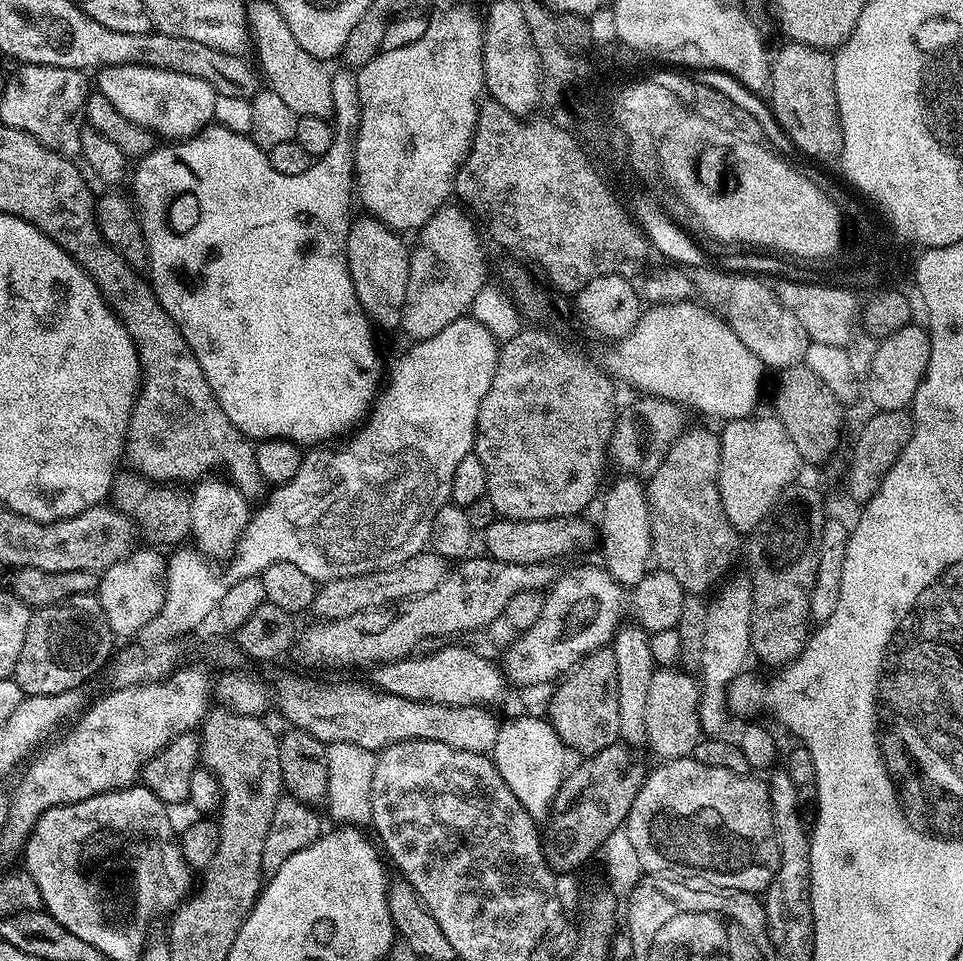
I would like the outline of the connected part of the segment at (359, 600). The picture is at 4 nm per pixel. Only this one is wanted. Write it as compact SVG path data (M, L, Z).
M425 550L414 554L414 558L406 558L406 562L398 562L398 566L390 566L386 570L378 570L370 574L358 574L350 578L323 581L316 589L316 597L311 611L324 620L346 618L350 614L365 612L367 608L382 608L397 600L409 600L411 596L421 596L434 586L444 581L450 571L447 559L434 551Z

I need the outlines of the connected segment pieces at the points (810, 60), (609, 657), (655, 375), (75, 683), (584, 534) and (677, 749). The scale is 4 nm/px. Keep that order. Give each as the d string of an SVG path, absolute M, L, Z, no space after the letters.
M785 43L785 48L777 50L770 60L770 93L772 92L772 112L780 123L780 128L792 139L792 144L808 156L832 156L840 151L842 130L840 111L834 90L833 57L823 48L805 44Z
M605 646L594 650L588 656L584 656L573 666L572 671L567 673L551 689L546 719L558 734L558 738L564 743L565 749L572 751L573 748L574 751L581 752L581 757L584 758L592 756L598 750L606 750L606 746L620 740L620 727L618 726L618 670L616 669L611 647Z
M674 300L672 303L653 303L647 310L641 311L640 321L627 334L619 337L613 343L616 345L605 354L604 360L602 359L603 367L606 369L608 375L617 381L625 380L630 387L637 388L637 393L657 396L663 400L670 400L677 406L683 406L685 404L686 407L694 408L706 416L717 416L720 422L740 420L744 416L753 415L757 411L756 403L760 400L760 387L763 386L764 375L766 375L764 363L754 354L750 354L750 350L746 350L746 346L742 346L742 342L738 342L738 334L734 334L734 330L730 330L727 319L721 318L719 315L716 317L714 313L707 312L703 307L708 309L703 303L693 302L691 300Z
M95 595L71 596L68 600L37 608L32 612L30 622L26 626L26 638L22 642L22 652L18 654L14 673L15 682L24 691L25 696L49 696L79 689L79 684L86 683L96 671L97 675L112 659L112 643L114 637L110 630L110 622L106 622L106 614Z
M555 516L549 520L505 520L497 518L490 526L482 530L484 536L483 551L493 560L514 562L515 564L544 564L556 560L559 556L568 556L579 548L588 548L592 544L594 528L580 516Z
M672 666L657 670L654 678L650 678L650 691L646 698L646 744L664 762L691 757L694 746L698 746L702 739L699 720L701 685L695 675L687 676L676 670Z

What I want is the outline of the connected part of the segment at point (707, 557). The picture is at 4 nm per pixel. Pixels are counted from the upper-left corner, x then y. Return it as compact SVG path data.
M692 428L676 436L658 470L646 480L652 555L663 571L678 578L688 594L704 594L707 588L715 589L731 570L736 555L742 552L741 533L726 518L726 510L722 510L722 498L718 494L719 465L719 435L704 428Z

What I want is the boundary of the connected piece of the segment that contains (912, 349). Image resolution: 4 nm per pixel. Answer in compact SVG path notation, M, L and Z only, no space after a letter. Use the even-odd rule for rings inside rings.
M913 322L902 326L902 330L894 330L894 334L883 337L868 364L868 380L866 376L866 396L872 399L872 408L882 412L899 412L911 405L914 394L926 374L926 366L930 366L930 338L927 327Z

